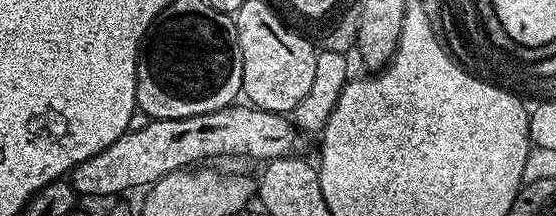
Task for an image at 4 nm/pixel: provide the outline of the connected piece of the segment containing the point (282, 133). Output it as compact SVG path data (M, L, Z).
M230 105L182 119L155 119L119 136L107 149L73 168L67 177L78 196L97 195L108 198L119 193L153 186L163 176L195 165L199 159L215 155L246 155L249 159L284 159L294 154L299 131L284 114L264 111L252 105Z

